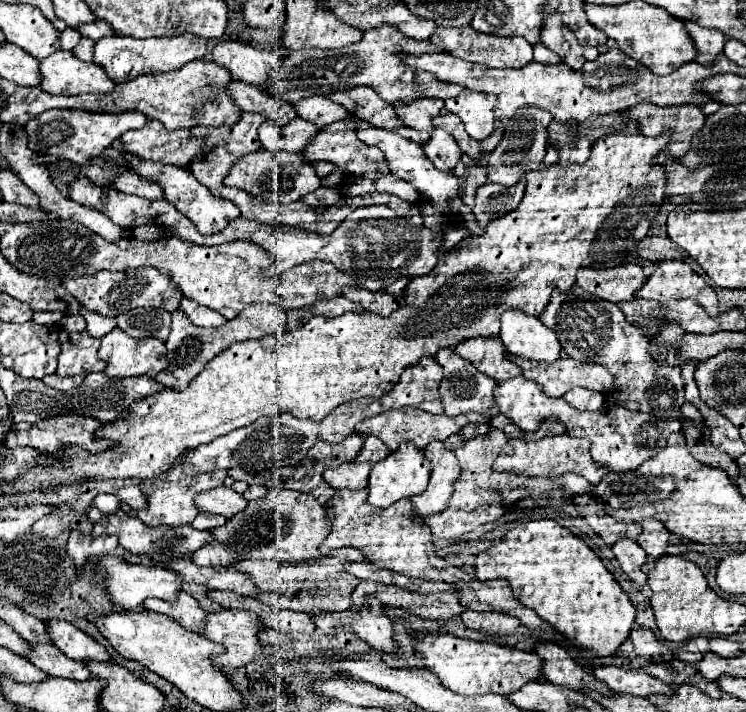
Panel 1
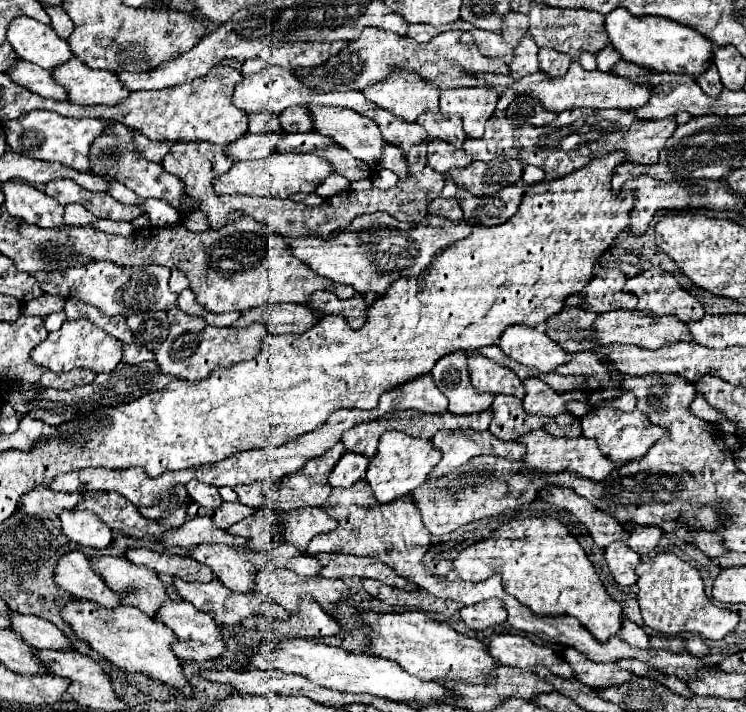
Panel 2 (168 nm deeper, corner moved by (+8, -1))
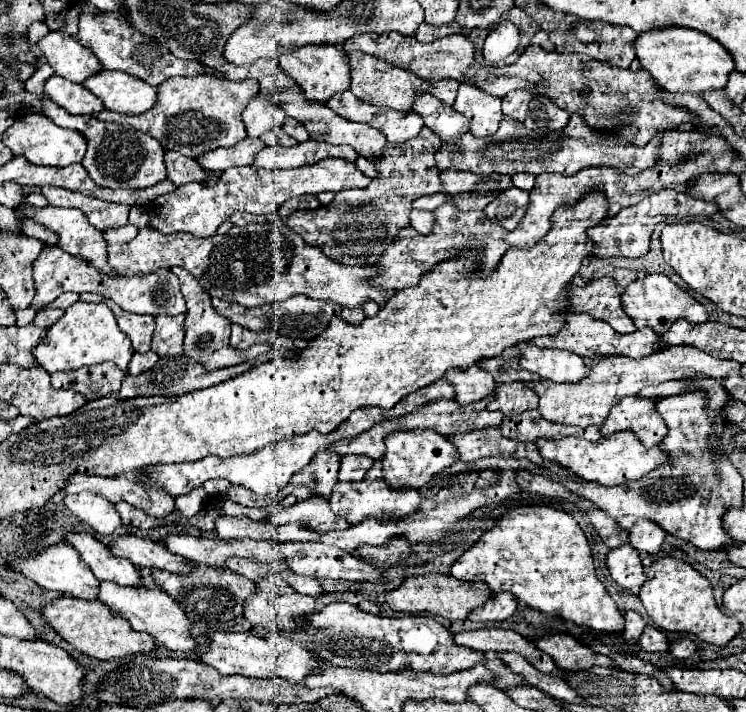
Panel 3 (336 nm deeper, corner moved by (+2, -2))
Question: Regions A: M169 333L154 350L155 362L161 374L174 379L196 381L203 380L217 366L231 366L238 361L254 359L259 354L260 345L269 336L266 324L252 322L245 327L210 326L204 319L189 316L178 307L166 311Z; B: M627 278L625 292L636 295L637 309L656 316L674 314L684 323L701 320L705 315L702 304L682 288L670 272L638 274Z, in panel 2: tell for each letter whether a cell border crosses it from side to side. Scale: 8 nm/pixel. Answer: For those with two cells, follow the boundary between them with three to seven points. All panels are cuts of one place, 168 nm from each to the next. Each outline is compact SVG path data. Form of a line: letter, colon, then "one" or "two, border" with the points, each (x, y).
A: one
B: one

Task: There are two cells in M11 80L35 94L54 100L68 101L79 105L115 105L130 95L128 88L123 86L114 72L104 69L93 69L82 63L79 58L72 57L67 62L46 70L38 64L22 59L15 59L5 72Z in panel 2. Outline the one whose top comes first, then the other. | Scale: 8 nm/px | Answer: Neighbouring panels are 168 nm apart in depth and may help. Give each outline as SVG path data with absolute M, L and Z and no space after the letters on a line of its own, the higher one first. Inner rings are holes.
M72 57L51 71L57 84L64 87L66 101L79 105L115 105L130 95L114 72L93 69Z
M15 59L14 64L9 65L5 74L8 74L15 84L30 90L30 92L54 100L66 100L64 87L57 84L51 70L38 67L38 64Z

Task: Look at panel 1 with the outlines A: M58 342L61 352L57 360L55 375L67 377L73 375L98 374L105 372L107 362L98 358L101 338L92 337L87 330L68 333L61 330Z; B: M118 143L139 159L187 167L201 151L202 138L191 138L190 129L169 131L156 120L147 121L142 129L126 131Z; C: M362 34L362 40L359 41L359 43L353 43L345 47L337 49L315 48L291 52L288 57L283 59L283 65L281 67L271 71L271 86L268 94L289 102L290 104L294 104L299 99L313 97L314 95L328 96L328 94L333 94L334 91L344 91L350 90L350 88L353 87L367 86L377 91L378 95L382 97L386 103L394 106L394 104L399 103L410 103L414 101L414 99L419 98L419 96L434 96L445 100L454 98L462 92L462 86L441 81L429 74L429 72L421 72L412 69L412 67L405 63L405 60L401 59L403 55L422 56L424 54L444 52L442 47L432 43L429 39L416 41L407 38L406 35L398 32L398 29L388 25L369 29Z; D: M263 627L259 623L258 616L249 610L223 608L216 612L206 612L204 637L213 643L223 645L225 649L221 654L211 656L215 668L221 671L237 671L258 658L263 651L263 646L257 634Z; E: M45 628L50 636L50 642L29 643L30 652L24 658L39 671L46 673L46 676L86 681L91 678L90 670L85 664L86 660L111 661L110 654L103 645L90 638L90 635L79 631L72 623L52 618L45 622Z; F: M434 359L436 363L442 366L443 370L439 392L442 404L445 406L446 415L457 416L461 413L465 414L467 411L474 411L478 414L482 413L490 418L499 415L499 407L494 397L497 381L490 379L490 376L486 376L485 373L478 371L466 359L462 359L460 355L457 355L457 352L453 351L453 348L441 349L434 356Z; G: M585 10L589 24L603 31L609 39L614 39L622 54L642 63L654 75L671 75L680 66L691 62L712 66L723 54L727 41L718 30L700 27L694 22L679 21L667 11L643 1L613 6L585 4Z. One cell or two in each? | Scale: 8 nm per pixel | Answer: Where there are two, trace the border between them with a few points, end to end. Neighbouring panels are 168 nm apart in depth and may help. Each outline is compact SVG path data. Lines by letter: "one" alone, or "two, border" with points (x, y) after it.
A: one
B: one
C: one
D: one
E: two, border (50, 642), (70, 658), (84, 662)
F: one
G: two, border (684, 22), (685, 29), (697, 50), (694, 57), (695, 61)

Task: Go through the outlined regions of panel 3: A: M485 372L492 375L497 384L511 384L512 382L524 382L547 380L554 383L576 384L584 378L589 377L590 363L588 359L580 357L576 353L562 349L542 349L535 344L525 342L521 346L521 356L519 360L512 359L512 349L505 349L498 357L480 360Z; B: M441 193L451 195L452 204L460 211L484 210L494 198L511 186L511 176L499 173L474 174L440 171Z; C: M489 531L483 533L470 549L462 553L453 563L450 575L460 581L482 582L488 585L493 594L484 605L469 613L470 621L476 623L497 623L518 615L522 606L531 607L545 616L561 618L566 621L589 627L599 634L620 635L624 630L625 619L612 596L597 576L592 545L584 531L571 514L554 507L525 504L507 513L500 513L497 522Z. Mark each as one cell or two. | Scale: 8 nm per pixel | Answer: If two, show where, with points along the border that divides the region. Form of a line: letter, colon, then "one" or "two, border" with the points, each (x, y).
A: two, border (518, 361), (520, 367), (532, 372), (539, 379)
B: one
C: two, border (493, 594), (500, 591), (509, 591), (520, 605)

